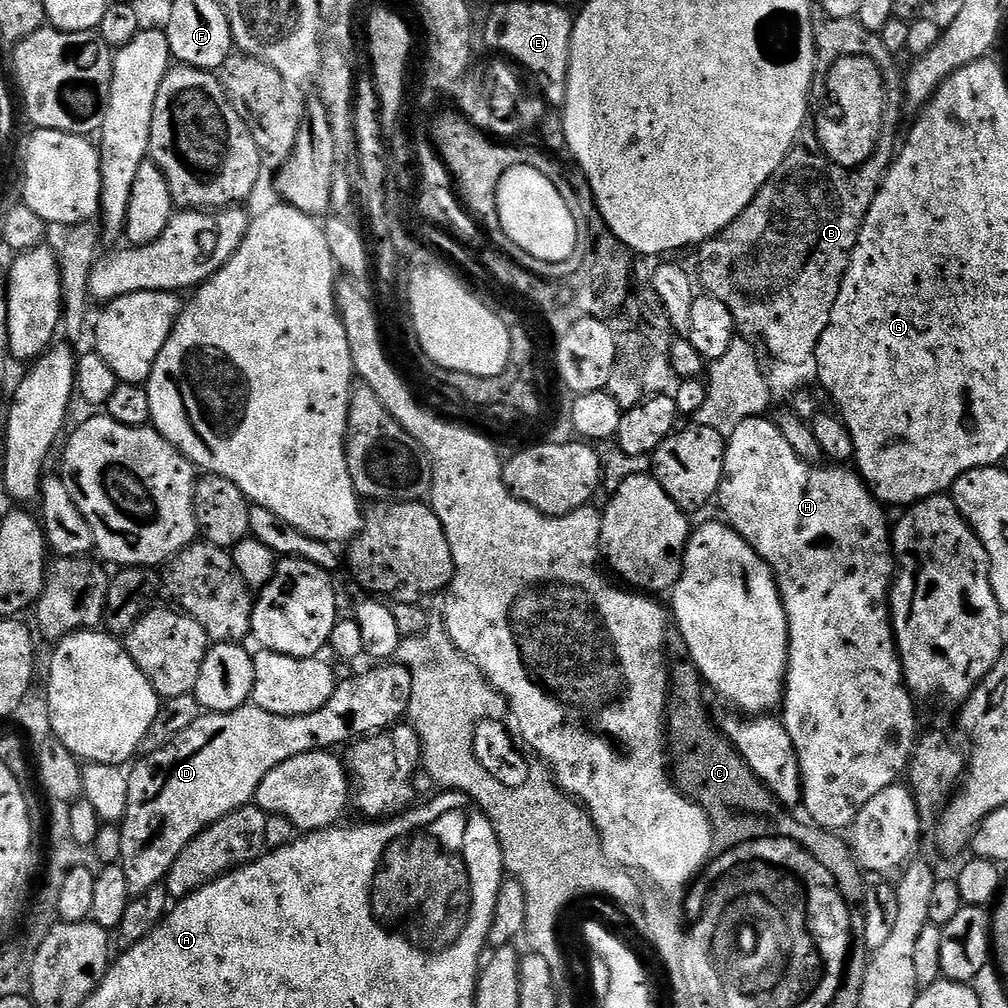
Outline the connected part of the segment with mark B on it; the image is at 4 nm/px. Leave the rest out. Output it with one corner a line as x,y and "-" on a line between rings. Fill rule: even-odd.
823,14
817,15
815,19
813,19
812,25
814,26
814,42
816,43
816,73
812,79
813,89
824,90
826,88
831,68
843,56
868,56
880,67
881,76
884,79
884,86
887,92
887,115
884,118
883,136
877,142
876,151
865,164
861,165
859,168
850,169
835,164
834,161
828,159
822,151
817,150
812,144
811,146
813,149
810,145
804,144
804,142
797,143
795,148
788,151
788,157
784,159
782,166
778,166
778,170
774,170
774,174
768,179
766,186
762,186
760,193
752,199
750,206
746,206
746,210
742,215
738,218
734,218
734,222
730,222
730,226
726,226
719,234
717,234
717,236
711,236
708,240
705,240
698,248
698,252
700,252
699,287
703,289
707,295
718,298
718,302
722,302
722,306
726,306
730,310
730,314
736,323
736,331
741,337
755,338
762,342
766,342
766,345
770,348
770,353
774,354
774,358
779,360
779,363
784,366
786,366
786,364
804,364
807,360
809,363
816,355
816,347
822,338
822,334
826,330
826,326
830,326
830,314
834,310
834,302
838,298
838,290
844,281
844,275
848,269
848,261
852,259
852,251
860,237
864,219
870,210
870,206
874,202
876,193
880,191
880,186
884,183
884,176
888,173
888,167
890,167
894,157
897,155
898,140
896,144
896,135
900,132
900,119
904,116
904,108
906,109
902,68
900,72
899,66
896,65
899,64
897,57
892,56
890,50
886,50
886,46
882,46
882,42
877,33
868,30
864,25
860,24
857,19
847,20
846,18
830,18

